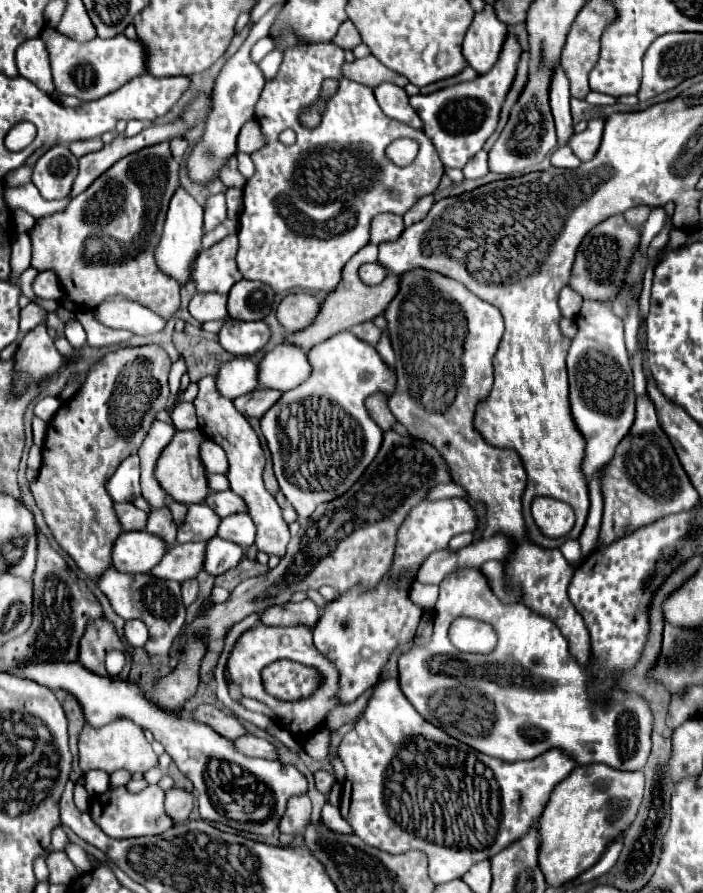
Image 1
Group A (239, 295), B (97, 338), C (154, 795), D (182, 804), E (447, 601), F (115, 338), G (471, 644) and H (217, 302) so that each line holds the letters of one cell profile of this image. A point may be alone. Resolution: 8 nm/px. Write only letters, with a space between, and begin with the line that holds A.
A
B F
C
D
E
G
H

